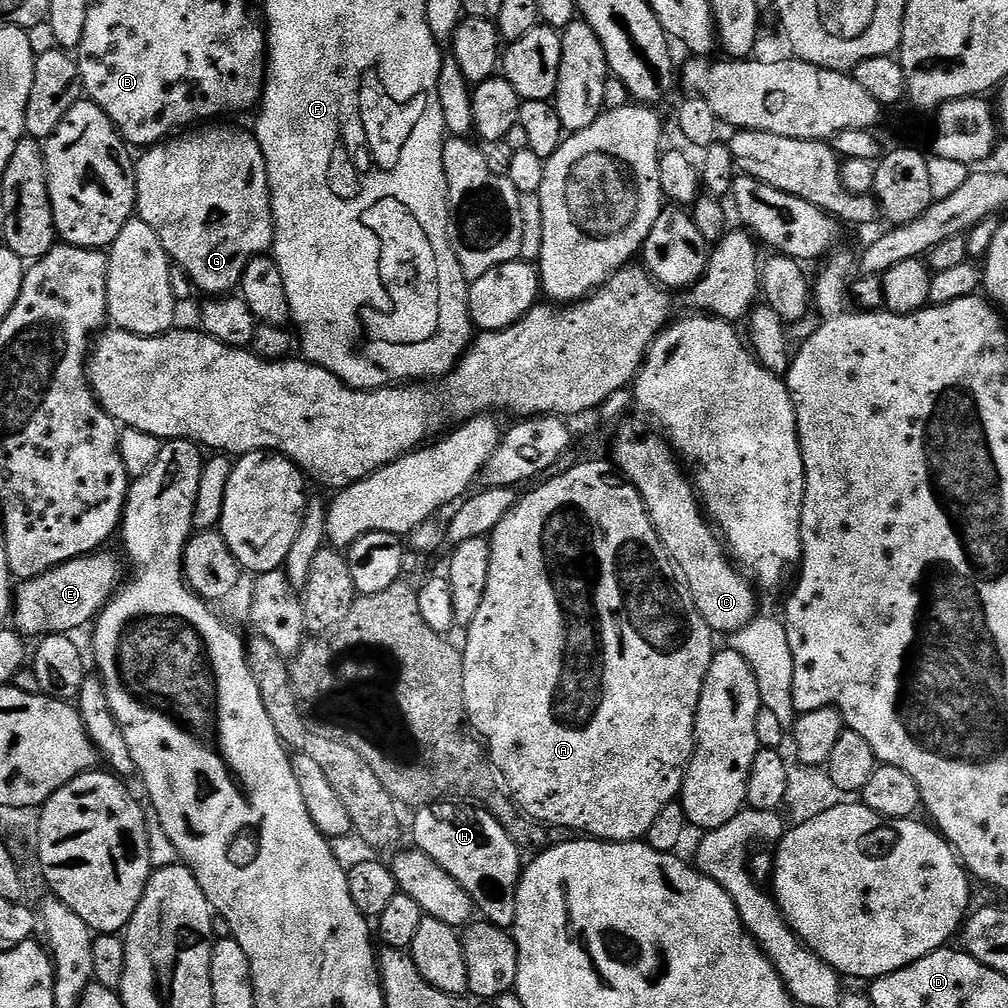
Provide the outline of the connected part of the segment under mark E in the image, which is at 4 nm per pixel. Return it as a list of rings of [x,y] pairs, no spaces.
[[[108,550],[79,556],[57,568],[50,569],[33,580],[23,581],[14,592],[15,631],[25,637],[43,638],[53,634],[76,634],[79,628],[87,629],[112,601],[121,587],[120,560]]]

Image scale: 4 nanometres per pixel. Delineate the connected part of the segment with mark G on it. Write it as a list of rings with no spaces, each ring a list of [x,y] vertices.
[[[216,126],[201,127],[204,129],[193,136],[165,139],[149,147],[145,151],[148,153],[135,161],[136,212],[158,234],[169,261],[183,270],[199,291],[201,288],[209,297],[219,298],[235,293],[249,262],[271,249],[272,195],[268,189],[266,162],[255,135],[240,128],[212,127]]]

